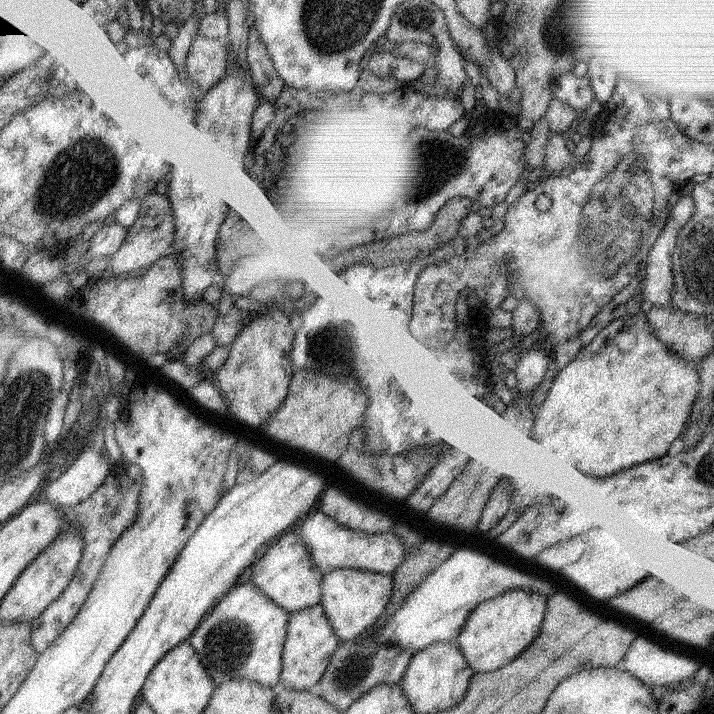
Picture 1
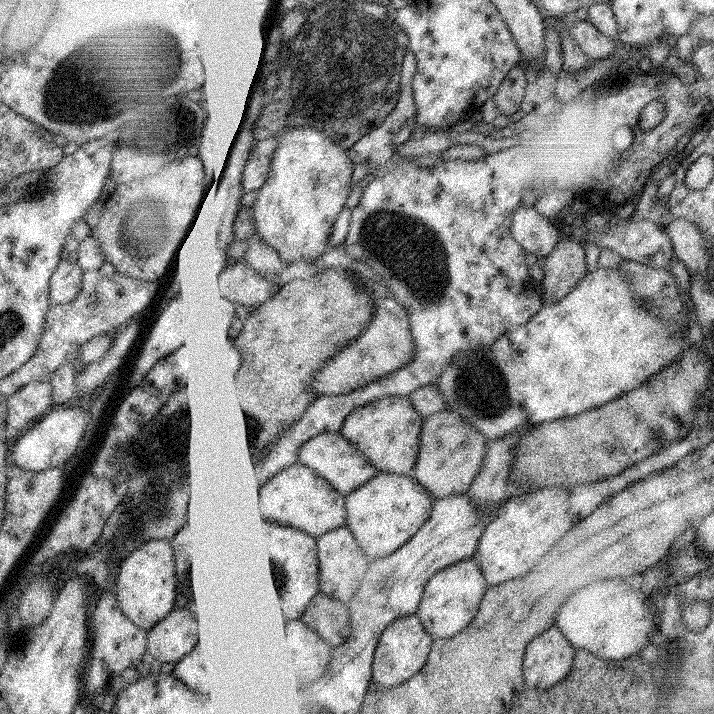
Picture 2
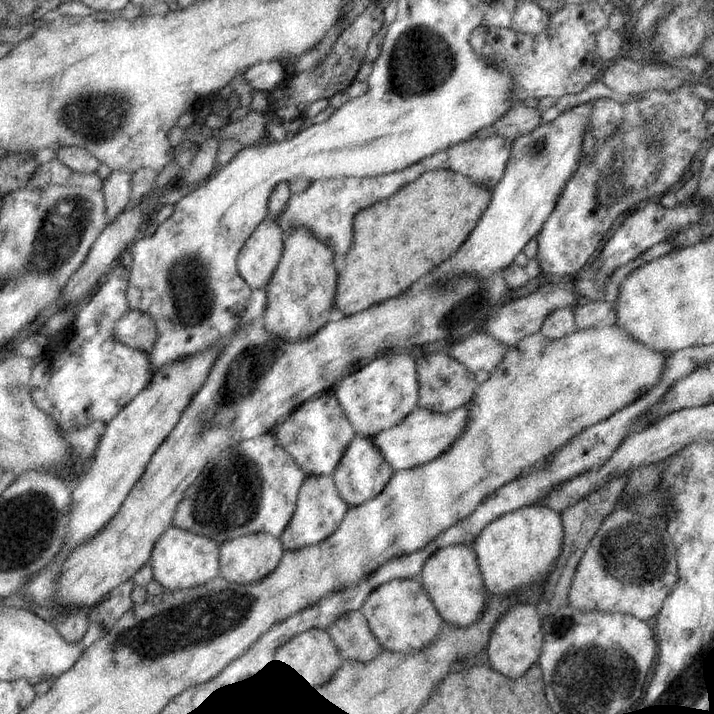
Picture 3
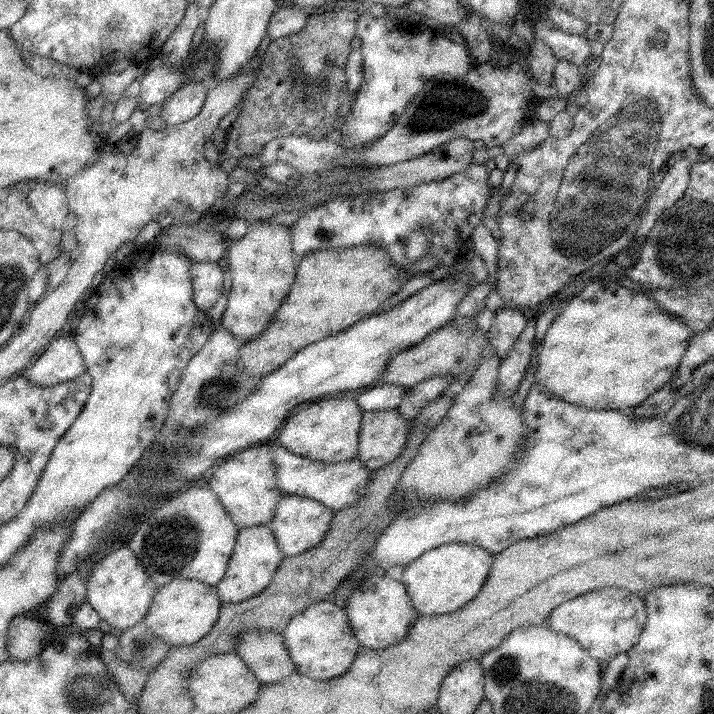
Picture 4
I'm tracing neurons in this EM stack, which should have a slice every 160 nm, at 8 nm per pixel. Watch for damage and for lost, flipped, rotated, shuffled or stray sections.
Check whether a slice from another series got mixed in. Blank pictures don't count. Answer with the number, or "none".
none

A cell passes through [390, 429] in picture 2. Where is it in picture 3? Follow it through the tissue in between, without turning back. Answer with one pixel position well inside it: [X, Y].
[383, 393]

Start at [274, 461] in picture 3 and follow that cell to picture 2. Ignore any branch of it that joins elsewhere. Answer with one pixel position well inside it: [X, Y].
[283, 567]

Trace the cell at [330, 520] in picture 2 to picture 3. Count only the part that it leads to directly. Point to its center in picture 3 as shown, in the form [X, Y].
[316, 434]

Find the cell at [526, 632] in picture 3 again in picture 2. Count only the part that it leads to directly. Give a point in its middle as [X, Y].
[549, 659]

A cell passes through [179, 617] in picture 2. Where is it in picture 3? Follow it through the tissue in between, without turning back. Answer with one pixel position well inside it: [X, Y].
[252, 558]

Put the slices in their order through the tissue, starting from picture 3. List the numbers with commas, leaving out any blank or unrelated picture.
3, 4, 1, 2

